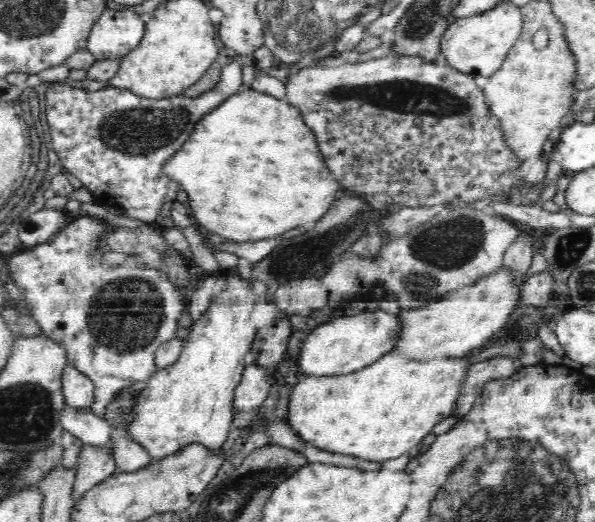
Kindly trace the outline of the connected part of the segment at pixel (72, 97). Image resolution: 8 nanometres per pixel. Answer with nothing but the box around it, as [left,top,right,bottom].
[46,59,243,223]

